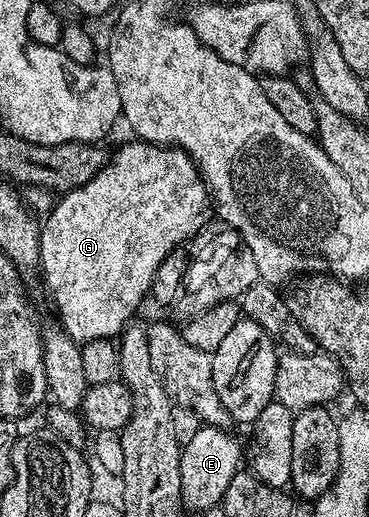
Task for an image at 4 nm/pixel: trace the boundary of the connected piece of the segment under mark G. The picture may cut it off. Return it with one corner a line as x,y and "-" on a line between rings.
131,141
125,146
118,147
116,154
114,150
108,163
100,169
98,176
94,176
94,180
90,180
90,184
82,184
82,188
74,188
68,194
63,195
52,209
47,211
45,218
48,219
43,219
40,228
40,265
38,270
39,273
44,273
44,286
48,289
53,304
56,305
56,314
60,317
59,325
77,344
93,342
99,338
115,339
124,327
135,319
132,317
135,316
140,301
149,297
154,272
158,272
158,264
162,264
162,260
166,260
166,256
170,256
170,252
179,250
188,244
184,242
190,241
207,224
208,213
211,215
214,210
208,185
201,178
195,160
187,152
177,150
175,146
157,146
155,142

